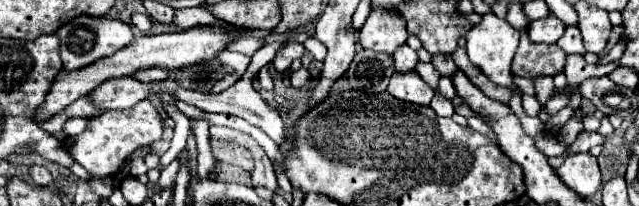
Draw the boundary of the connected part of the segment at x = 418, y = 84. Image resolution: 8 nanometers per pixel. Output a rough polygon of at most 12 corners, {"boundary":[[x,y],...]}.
{"boundary":[[395,73],[389,95],[429,105],[433,89],[419,73]]}

